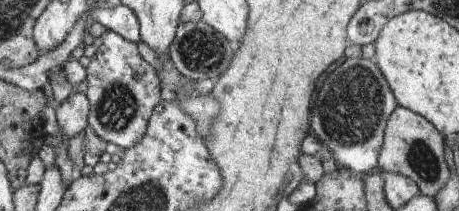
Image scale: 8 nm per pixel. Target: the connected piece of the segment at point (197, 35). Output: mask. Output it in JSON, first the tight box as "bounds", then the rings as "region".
{"bounds":[168,20,236,81],"region":[[[200,20],[198,22],[180,21],[175,32],[175,40],[172,41],[168,52],[171,63],[186,78],[193,81],[207,79],[216,81],[228,70],[228,66],[231,66],[236,50],[236,46],[223,34],[220,34],[220,31]]]}

